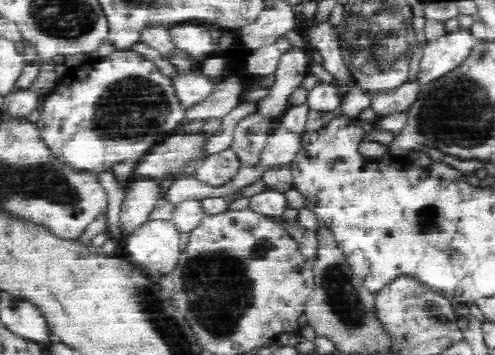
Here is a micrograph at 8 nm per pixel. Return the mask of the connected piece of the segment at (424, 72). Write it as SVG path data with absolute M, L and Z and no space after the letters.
M458 28L436 41L426 43L417 74L422 86L458 69L470 57L477 42L470 29Z

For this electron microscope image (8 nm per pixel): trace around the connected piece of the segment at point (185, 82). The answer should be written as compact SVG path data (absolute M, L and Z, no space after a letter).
M197 67L194 72L188 72L173 78L180 103L187 110L210 99L217 90L216 80L210 80Z

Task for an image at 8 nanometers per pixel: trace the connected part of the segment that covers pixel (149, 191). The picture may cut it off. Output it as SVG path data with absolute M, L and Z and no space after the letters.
M154 179L136 180L132 188L126 190L119 217L122 236L132 236L142 224L149 221L155 202L164 198L155 188Z

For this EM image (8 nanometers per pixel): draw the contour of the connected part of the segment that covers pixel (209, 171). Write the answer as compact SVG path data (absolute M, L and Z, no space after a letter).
M232 147L222 150L219 154L206 158L197 169L195 179L206 186L218 188L226 184L237 174L240 168L239 159Z

